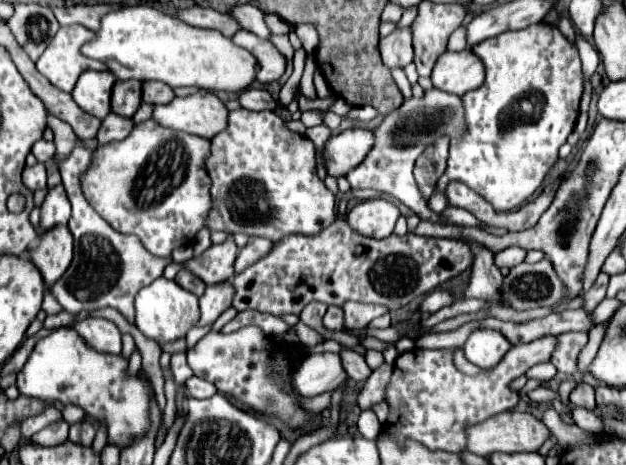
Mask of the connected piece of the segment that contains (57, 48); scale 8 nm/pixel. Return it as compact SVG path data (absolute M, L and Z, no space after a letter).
M69 25L69 27L61 27L57 31L57 35L53 37L53 41L49 43L49 47L45 49L45 53L39 57L39 61L35 63L37 71L49 79L51 85L59 87L61 91L71 93L77 77L87 71L87 69L95 69L95 71L105 71L105 65L99 61L93 61L85 55L81 55L81 45L87 43L89 39L93 39L93 31L81 27L81 25Z

